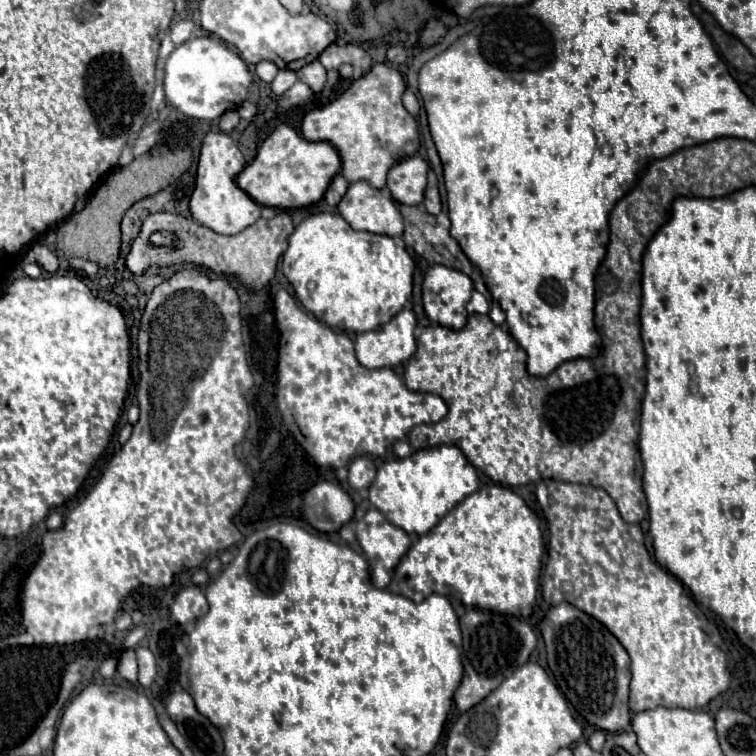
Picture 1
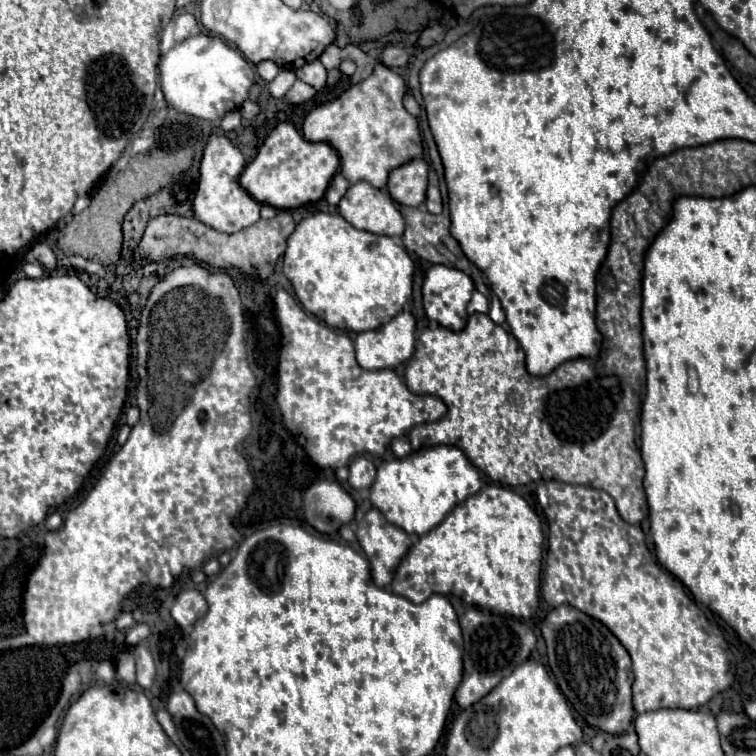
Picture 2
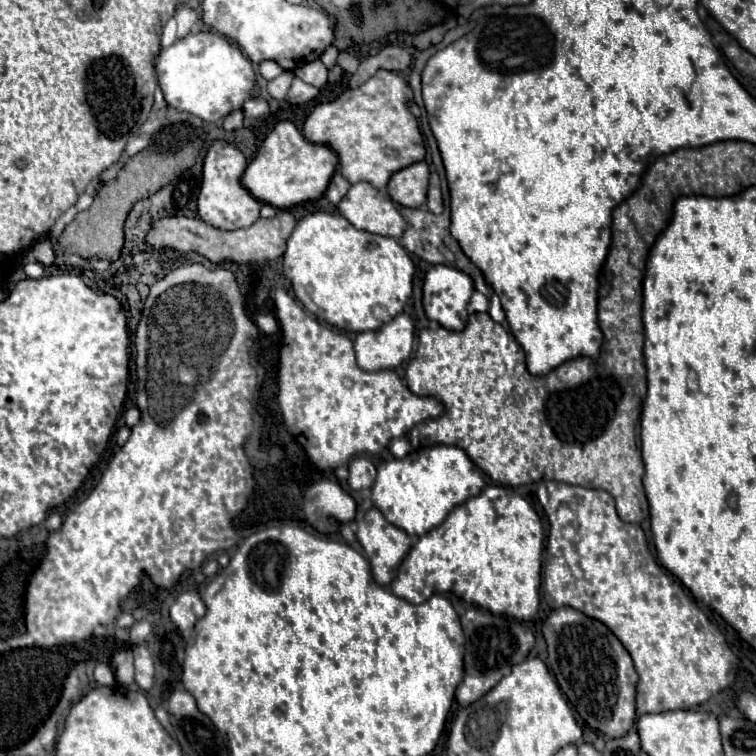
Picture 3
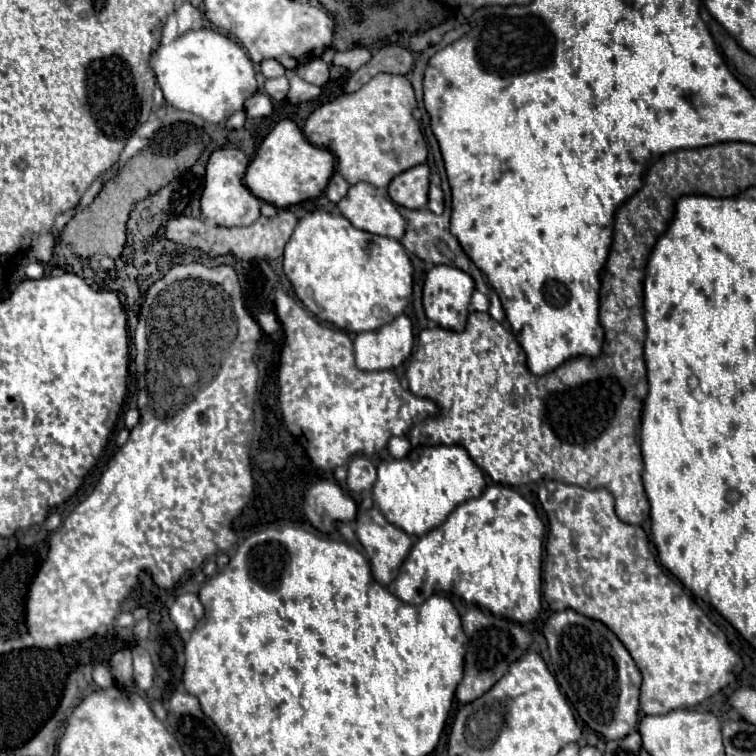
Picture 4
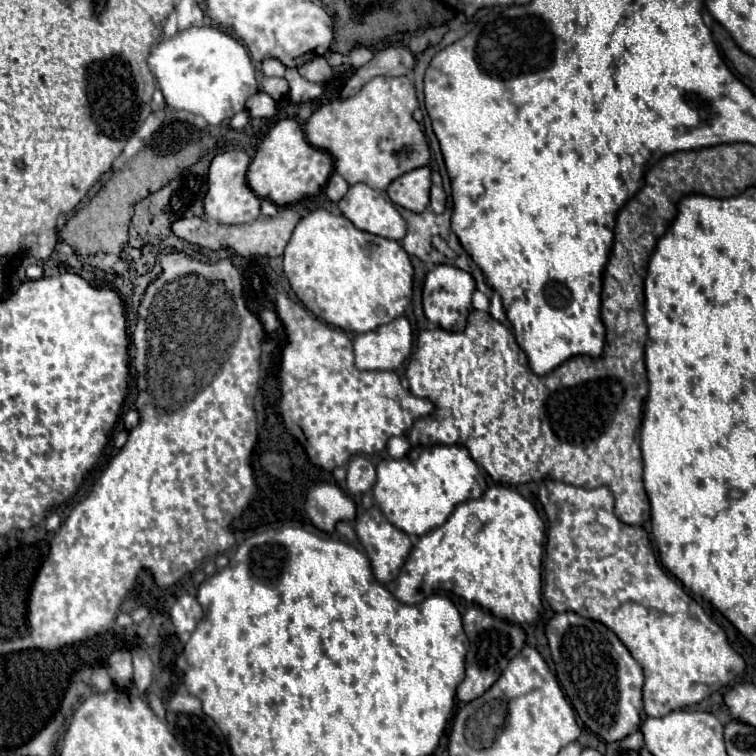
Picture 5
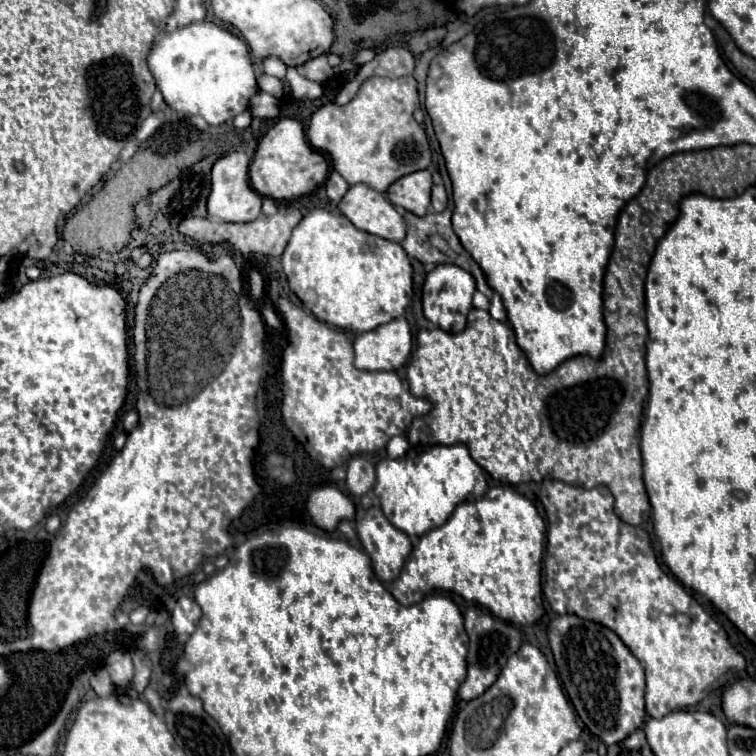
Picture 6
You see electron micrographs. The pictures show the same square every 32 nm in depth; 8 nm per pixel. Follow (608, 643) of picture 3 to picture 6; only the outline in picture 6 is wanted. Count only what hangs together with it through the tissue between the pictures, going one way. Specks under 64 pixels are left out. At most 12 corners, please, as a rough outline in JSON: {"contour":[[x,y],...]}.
{"contour":[[548,624],[558,678],[610,746],[646,718],[644,668],[610,628]]}

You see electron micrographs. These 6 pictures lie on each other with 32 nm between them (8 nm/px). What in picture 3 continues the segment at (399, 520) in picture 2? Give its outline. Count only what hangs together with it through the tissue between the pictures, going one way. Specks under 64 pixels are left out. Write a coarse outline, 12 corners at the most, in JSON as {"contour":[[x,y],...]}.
{"contour":[[458,446],[382,462],[372,502],[422,536],[484,480]]}

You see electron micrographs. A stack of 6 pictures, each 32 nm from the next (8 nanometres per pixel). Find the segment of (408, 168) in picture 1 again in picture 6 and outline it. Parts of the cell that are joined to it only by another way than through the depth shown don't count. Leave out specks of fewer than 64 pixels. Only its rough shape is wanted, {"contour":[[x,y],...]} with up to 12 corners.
{"contour":[[430,170],[396,180],[386,190],[394,206],[424,216],[430,204]]}

